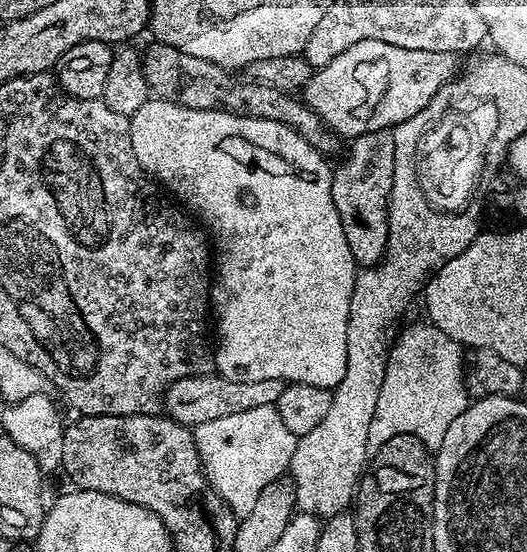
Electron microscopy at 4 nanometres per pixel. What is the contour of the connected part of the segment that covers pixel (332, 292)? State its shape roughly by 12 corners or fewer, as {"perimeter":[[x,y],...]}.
{"perimeter":[[156,97],[136,160],[212,235],[217,373],[333,391],[352,248],[276,120]]}

